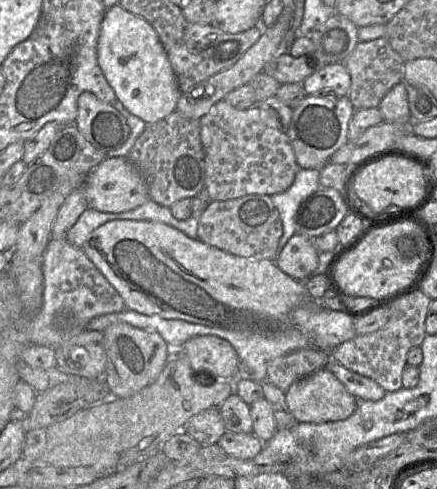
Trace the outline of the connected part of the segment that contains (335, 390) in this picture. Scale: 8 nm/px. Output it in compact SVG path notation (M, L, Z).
M325 368L294 382L285 392L285 401L295 419L300 422L324 423L344 420L357 408L357 398Z

